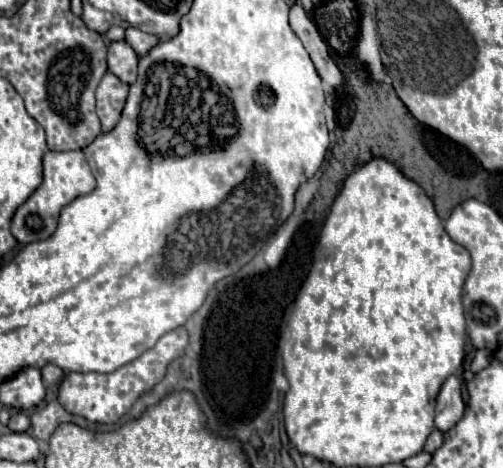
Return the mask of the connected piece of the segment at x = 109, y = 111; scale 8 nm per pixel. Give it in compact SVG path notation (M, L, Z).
M105 73L105 77L101 79L97 87L97 115L103 133L109 133L117 125L127 99L127 91L129 85L121 83L113 73Z

